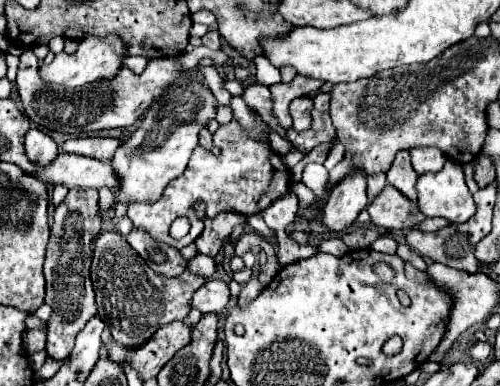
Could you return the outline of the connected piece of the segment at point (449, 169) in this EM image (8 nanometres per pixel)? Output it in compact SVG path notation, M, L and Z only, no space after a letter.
M448 161L438 173L420 175L416 189L418 207L426 217L446 217L452 223L462 223L476 211L462 165L454 161Z

